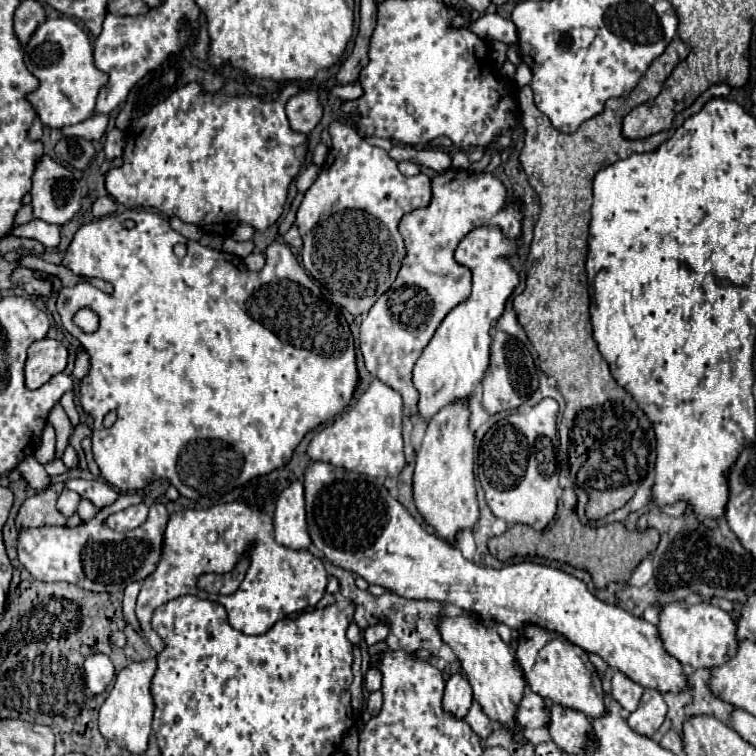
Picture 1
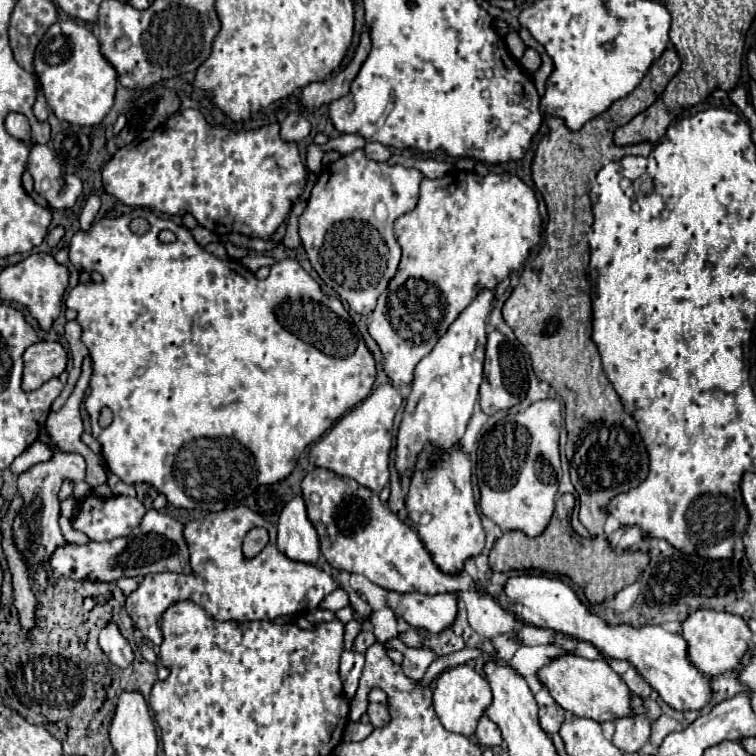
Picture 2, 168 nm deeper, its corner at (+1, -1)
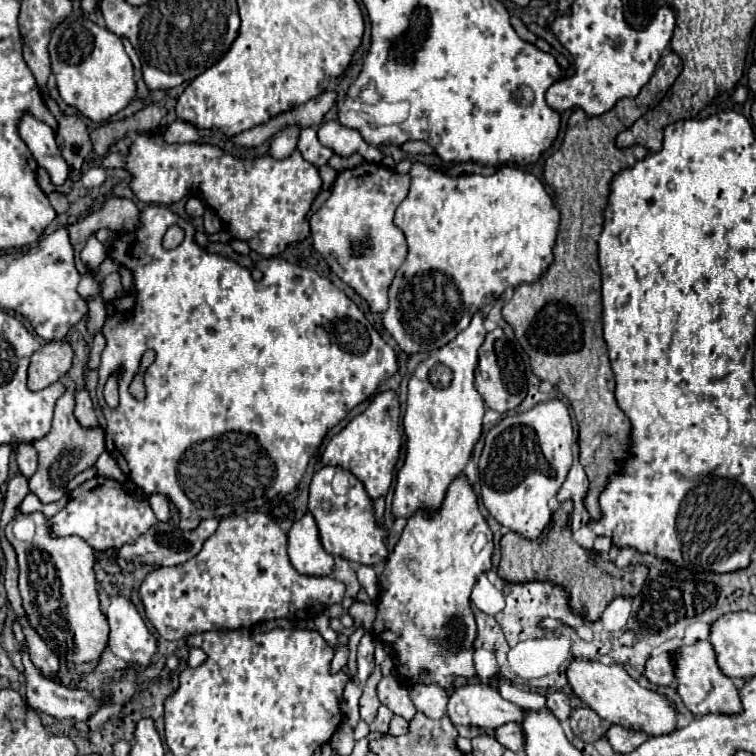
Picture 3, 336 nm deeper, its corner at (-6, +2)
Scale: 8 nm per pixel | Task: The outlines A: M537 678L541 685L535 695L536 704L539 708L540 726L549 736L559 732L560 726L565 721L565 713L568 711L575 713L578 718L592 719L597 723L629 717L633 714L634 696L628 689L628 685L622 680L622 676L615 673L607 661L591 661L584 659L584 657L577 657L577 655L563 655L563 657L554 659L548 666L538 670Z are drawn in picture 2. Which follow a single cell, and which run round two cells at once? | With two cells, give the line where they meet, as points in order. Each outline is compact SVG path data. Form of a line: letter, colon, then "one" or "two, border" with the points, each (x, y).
A: two, border (541, 687), (544, 687), (567, 711)

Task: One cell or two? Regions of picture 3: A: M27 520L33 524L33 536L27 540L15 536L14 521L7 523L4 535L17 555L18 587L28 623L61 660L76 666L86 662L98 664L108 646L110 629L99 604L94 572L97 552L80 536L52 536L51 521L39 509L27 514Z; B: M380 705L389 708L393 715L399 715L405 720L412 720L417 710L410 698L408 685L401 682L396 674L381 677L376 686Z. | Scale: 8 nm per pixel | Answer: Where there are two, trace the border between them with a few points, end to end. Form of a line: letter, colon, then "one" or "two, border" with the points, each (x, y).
A: one
B: one

